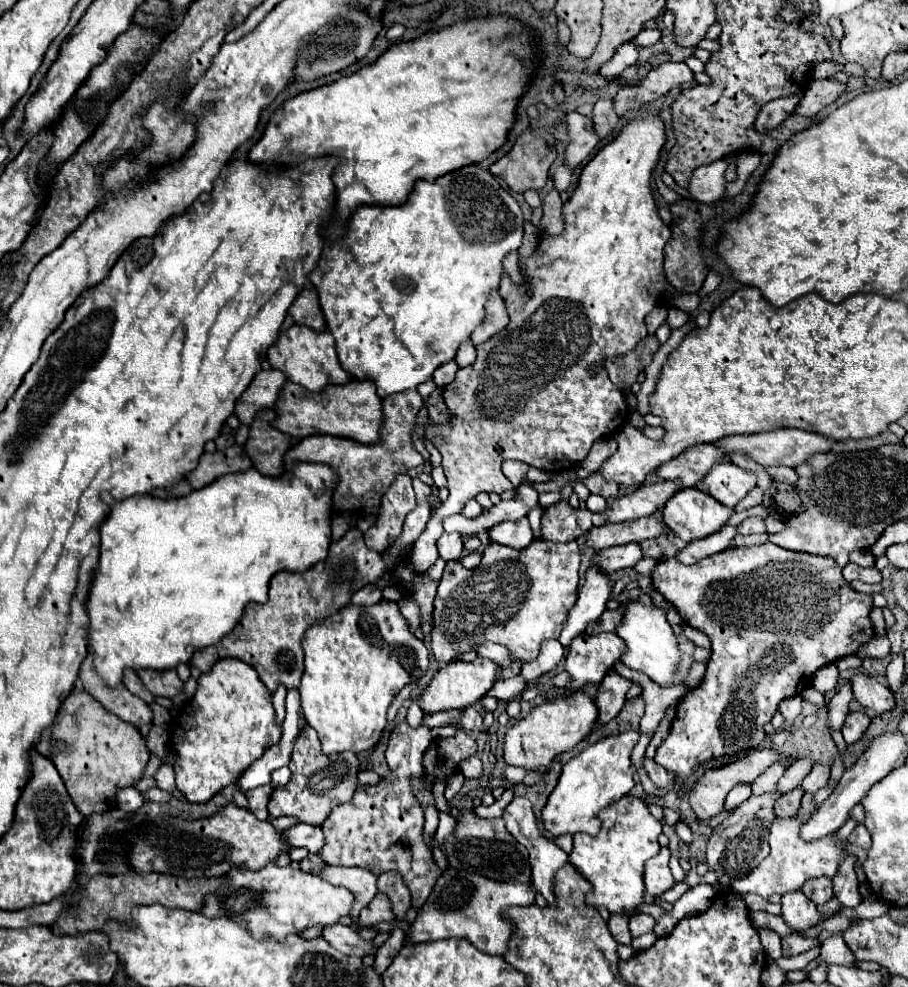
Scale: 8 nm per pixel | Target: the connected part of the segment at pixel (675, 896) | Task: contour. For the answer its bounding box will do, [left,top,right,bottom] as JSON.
[659,883,689,903]

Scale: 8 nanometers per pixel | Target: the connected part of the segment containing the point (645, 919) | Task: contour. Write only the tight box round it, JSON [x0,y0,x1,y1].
[629,913,655,937]

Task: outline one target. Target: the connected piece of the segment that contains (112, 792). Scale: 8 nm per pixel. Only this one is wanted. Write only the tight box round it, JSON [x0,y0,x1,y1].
[35,689,151,817]

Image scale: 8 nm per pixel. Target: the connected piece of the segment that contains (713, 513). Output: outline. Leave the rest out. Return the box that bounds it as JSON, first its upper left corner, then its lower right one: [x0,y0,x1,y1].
[663,487,733,541]

